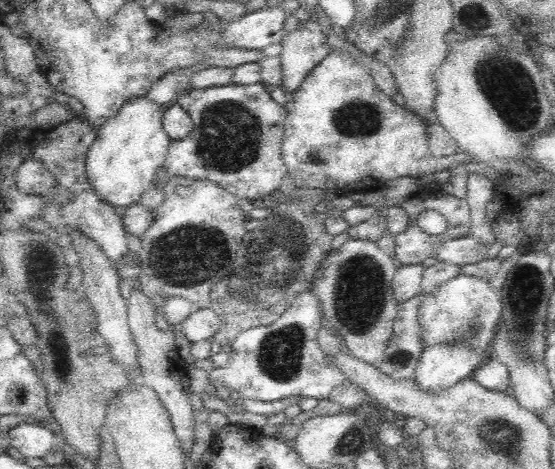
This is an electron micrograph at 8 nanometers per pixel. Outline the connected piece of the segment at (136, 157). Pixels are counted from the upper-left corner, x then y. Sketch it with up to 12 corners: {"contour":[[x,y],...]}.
{"contour":[[132,99],[97,129],[85,171],[104,202],[140,202],[163,166],[165,108]]}

